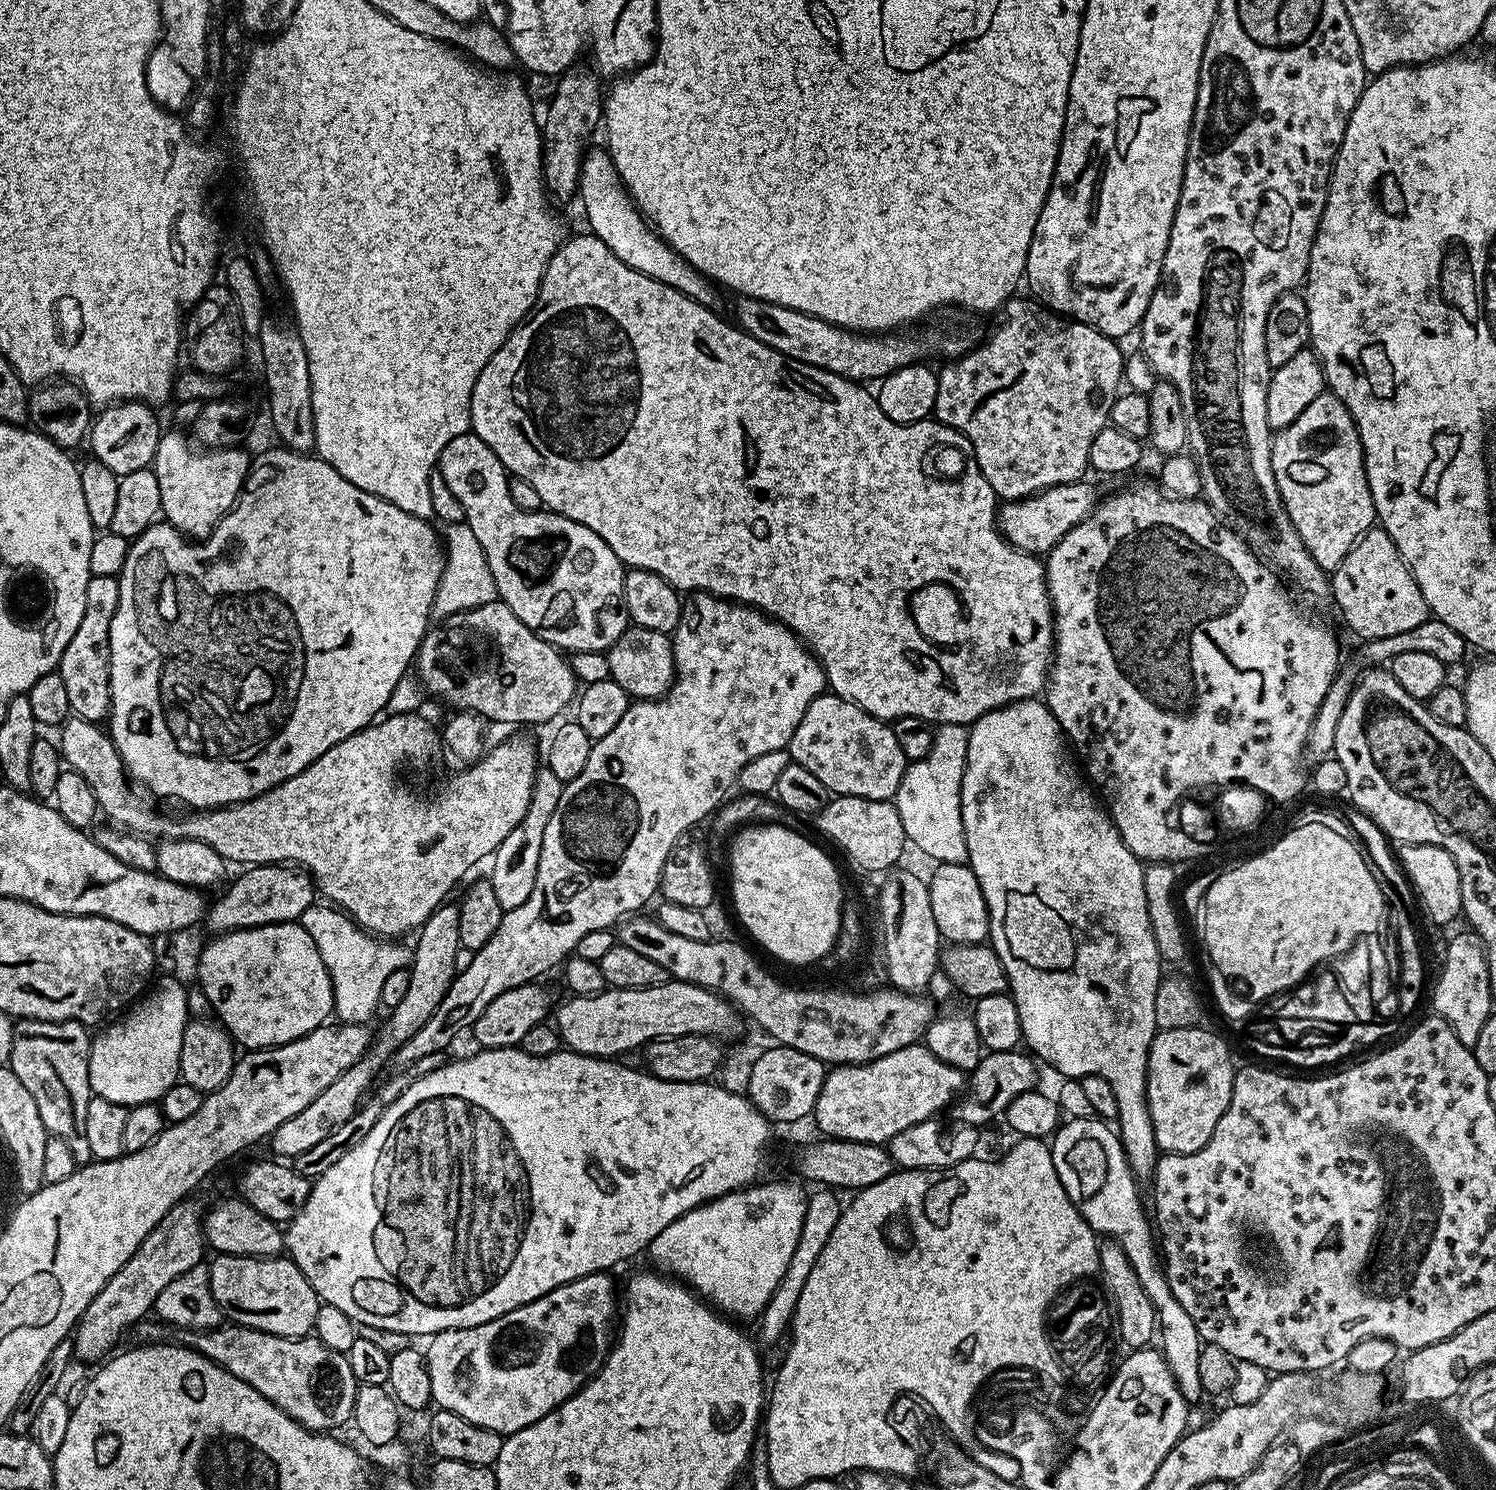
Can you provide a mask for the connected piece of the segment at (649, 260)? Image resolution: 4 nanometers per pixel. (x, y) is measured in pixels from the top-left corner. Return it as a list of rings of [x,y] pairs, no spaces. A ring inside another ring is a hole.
[[[594,144],[585,151],[583,162],[580,164],[577,191],[578,200],[581,200],[591,226],[589,228],[591,233],[609,246],[620,261],[666,286],[674,286],[674,290],[686,294],[691,300],[697,300],[702,306],[713,310],[721,307],[719,305],[721,289],[709,283],[703,272],[696,271],[696,267],[677,254],[664,241],[664,237],[657,234],[647,222],[618,174],[611,153],[605,147]]]

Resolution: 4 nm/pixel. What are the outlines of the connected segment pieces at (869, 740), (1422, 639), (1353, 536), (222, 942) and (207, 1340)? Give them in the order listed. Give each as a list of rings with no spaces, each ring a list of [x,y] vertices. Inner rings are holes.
[[[822,694],[806,706],[806,714],[802,714],[802,722],[798,722],[798,730],[794,730],[787,749],[795,763],[806,766],[806,770],[810,770],[810,774],[836,796],[892,800],[906,767],[902,746],[898,746],[898,738],[894,738],[892,724],[871,716],[862,710],[862,706],[835,694]]]
[[[1429,618],[1426,622],[1422,622],[1422,626],[1414,626],[1414,630],[1406,630],[1403,634],[1390,634],[1390,638],[1366,640],[1359,646],[1361,647],[1360,652],[1354,653],[1349,660],[1347,657],[1341,663],[1340,671],[1337,672],[1334,682],[1330,682],[1330,690],[1314,718],[1306,749],[1307,755],[1311,759],[1313,756],[1313,761],[1327,760],[1333,755],[1338,734],[1338,722],[1342,722],[1342,710],[1346,710],[1346,702],[1350,702],[1350,694],[1365,670],[1387,665],[1398,654],[1407,653],[1430,654],[1433,658],[1438,658],[1438,662],[1452,666],[1452,664],[1462,663],[1464,655],[1470,652],[1468,641],[1462,638],[1462,634],[1458,634],[1458,630],[1453,630],[1451,626],[1446,626],[1446,622],[1435,618]]]
[[[1324,391],[1314,398],[1290,426],[1279,429],[1272,437],[1272,465],[1274,478],[1278,482],[1278,490],[1286,510],[1290,514],[1290,522],[1294,522],[1294,530],[1302,538],[1306,550],[1325,570],[1334,570],[1350,554],[1350,550],[1377,523],[1374,510],[1374,498],[1370,494],[1370,482],[1366,478],[1364,451],[1360,441],[1360,431],[1346,406],[1332,393]]]
[[[299,922],[239,928],[217,935],[212,941],[209,939],[200,952],[197,974],[198,986],[206,994],[215,1019],[244,1050],[281,1048],[283,1044],[301,1040],[316,1028],[325,1027],[336,1007],[326,962],[322,962],[322,954],[318,954],[318,946],[314,946],[314,938],[306,934]]]
[[[224,1322],[211,1330],[184,1330],[179,1335],[178,1340],[183,1347],[190,1348],[193,1352],[200,1352],[206,1359],[212,1360],[230,1374],[234,1374],[234,1378],[242,1378],[246,1386],[254,1386],[254,1390],[258,1390],[262,1398],[274,1402],[274,1406],[278,1406],[302,1427],[309,1428],[312,1432],[327,1433],[329,1430],[336,1430],[332,1428],[340,1428],[344,1423],[347,1425],[351,1421],[358,1387],[354,1378],[354,1370],[350,1370],[350,1362],[345,1353],[330,1350],[330,1346],[326,1346],[315,1334],[275,1336],[241,1324]]]

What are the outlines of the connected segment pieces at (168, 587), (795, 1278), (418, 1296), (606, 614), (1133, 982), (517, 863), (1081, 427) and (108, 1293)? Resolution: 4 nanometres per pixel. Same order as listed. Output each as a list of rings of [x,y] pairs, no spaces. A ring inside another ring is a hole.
[[[283,446],[275,447],[270,449],[269,452],[262,453],[257,460],[255,457],[251,461],[248,477],[244,479],[244,490],[240,493],[240,499],[220,519],[218,526],[209,536],[205,536],[199,542],[190,542],[189,537],[182,535],[177,528],[173,528],[167,522],[152,524],[141,536],[137,536],[135,540],[129,543],[126,562],[118,577],[120,597],[118,598],[118,610],[110,622],[110,646],[108,647],[110,702],[112,705],[108,711],[106,724],[110,729],[114,746],[128,770],[129,777],[137,785],[145,784],[150,791],[157,792],[160,796],[173,796],[176,800],[185,800],[189,804],[187,807],[192,810],[224,808],[228,804],[240,804],[243,800],[254,798],[258,794],[278,786],[286,778],[294,778],[294,774],[306,770],[306,766],[310,766],[310,762],[314,762],[319,756],[326,754],[326,750],[330,750],[330,746],[350,738],[355,732],[360,732],[373,723],[383,713],[387,703],[390,702],[390,694],[393,693],[398,680],[409,672],[410,665],[415,661],[416,651],[420,649],[424,634],[430,627],[428,616],[430,617],[432,612],[432,603],[436,597],[440,579],[446,571],[446,549],[442,543],[441,533],[439,531],[435,532],[428,520],[406,514],[406,510],[398,510],[398,506],[380,500],[374,494],[366,494],[366,490],[358,490],[358,486],[354,486],[354,482],[346,482],[346,478],[342,478],[342,474],[338,474],[338,470],[334,470],[334,466],[330,466],[315,454],[293,452],[292,449]],[[235,544],[236,557],[228,556],[228,548],[234,547]]]
[[[818,1188],[814,1194],[808,1196],[806,1208],[806,1218],[803,1219],[802,1232],[798,1238],[798,1245],[795,1246],[794,1255],[790,1258],[790,1263],[786,1268],[778,1289],[771,1295],[770,1302],[764,1307],[759,1317],[762,1338],[766,1342],[776,1341],[783,1333],[787,1333],[791,1325],[792,1316],[796,1312],[798,1298],[801,1297],[802,1289],[806,1286],[806,1280],[810,1276],[814,1263],[818,1260],[818,1255],[822,1254],[822,1249],[829,1241],[830,1234],[833,1233],[834,1226],[837,1225],[844,1206],[839,1202],[839,1196],[833,1189]]]
[[[517,1046],[517,1047],[514,1047],[514,1048],[485,1048],[485,1049],[483,1049],[483,1050],[476,1050],[476,1053],[474,1053],[474,1054],[473,1054],[473,1056],[468,1056],[468,1057],[466,1057],[466,1058],[465,1058],[465,1060],[452,1060],[452,1059],[449,1059],[449,1060],[448,1060],[448,1061],[447,1061],[447,1062],[446,1062],[446,1063],[445,1063],[445,1064],[444,1064],[444,1065],[443,1065],[443,1066],[442,1066],[442,1067],[441,1067],[441,1068],[439,1068],[439,1069],[438,1069],[438,1070],[434,1070],[434,1071],[433,1071],[433,1072],[431,1072],[431,1073],[430,1073],[430,1074],[426,1074],[426,1075],[425,1075],[425,1076],[423,1076],[423,1077],[422,1077],[422,1078],[418,1078],[418,1079],[417,1079],[417,1080],[416,1080],[416,1081],[414,1081],[414,1083],[412,1083],[412,1084],[411,1084],[411,1085],[410,1085],[410,1086],[406,1086],[406,1090],[402,1090],[402,1094],[401,1094],[401,1095],[400,1095],[400,1097],[398,1097],[398,1099],[397,1099],[397,1100],[395,1100],[395,1102],[393,1102],[393,1104],[391,1104],[391,1105],[390,1105],[390,1107],[388,1107],[388,1109],[386,1109],[386,1111],[384,1111],[384,1113],[383,1113],[383,1114],[382,1114],[382,1118],[378,1118],[378,1122],[374,1122],[374,1126],[373,1126],[373,1127],[372,1127],[372,1129],[371,1129],[371,1130],[370,1130],[370,1134],[366,1134],[366,1138],[362,1138],[362,1142],[358,1142],[358,1146],[354,1146],[354,1147],[353,1147],[353,1148],[351,1148],[351,1149],[350,1149],[350,1150],[346,1150],[346,1154],[342,1154],[342,1158],[338,1158],[338,1162],[334,1162],[334,1166],[330,1166],[330,1170],[326,1170],[326,1171],[325,1171],[325,1172],[323,1172],[323,1173],[322,1173],[322,1174],[321,1174],[321,1175],[320,1175],[320,1176],[318,1176],[318,1177],[315,1177],[315,1179],[313,1179],[313,1180],[312,1180],[312,1181],[311,1181],[311,1186],[312,1186],[312,1189],[311,1189],[311,1190],[310,1190],[310,1192],[309,1192],[309,1194],[308,1194],[308,1197],[307,1197],[307,1198],[306,1198],[306,1202],[305,1202],[305,1203],[304,1203],[304,1204],[303,1204],[303,1206],[301,1206],[301,1207],[300,1207],[300,1212],[299,1212],[299,1213],[298,1213],[298,1214],[297,1214],[297,1216],[295,1216],[295,1218],[294,1218],[294,1219],[293,1219],[293,1220],[290,1220],[290,1221],[287,1221],[287,1224],[286,1224],[286,1231],[285,1231],[285,1232],[284,1232],[284,1246],[285,1246],[285,1249],[286,1249],[286,1252],[287,1252],[287,1255],[288,1255],[288,1256],[289,1256],[289,1257],[290,1257],[290,1259],[292,1259],[292,1260],[293,1260],[293,1261],[294,1261],[294,1263],[295,1263],[295,1264],[296,1264],[296,1265],[297,1265],[297,1266],[298,1266],[298,1270],[302,1270],[302,1274],[303,1274],[303,1275],[304,1275],[304,1277],[305,1277],[305,1278],[307,1278],[307,1279],[308,1279],[308,1281],[309,1281],[309,1282],[310,1282],[310,1286],[311,1286],[311,1287],[312,1287],[312,1289],[313,1289],[313,1290],[314,1290],[314,1291],[315,1291],[315,1292],[316,1292],[316,1294],[317,1294],[317,1296],[319,1296],[319,1297],[320,1297],[320,1299],[321,1299],[321,1301],[323,1301],[323,1303],[325,1303],[325,1304],[329,1304],[329,1305],[330,1305],[330,1306],[338,1306],[338,1310],[342,1310],[342,1314],[346,1314],[346,1315],[347,1315],[347,1316],[348,1316],[348,1317],[349,1317],[349,1318],[350,1318],[350,1319],[351,1319],[351,1320],[352,1320],[352,1321],[353,1321],[353,1322],[355,1322],[355,1323],[356,1323],[356,1324],[357,1324],[357,1325],[361,1325],[361,1324],[365,1324],[365,1325],[366,1325],[366,1326],[378,1326],[378,1327],[379,1327],[379,1328],[381,1328],[381,1329],[382,1329],[382,1330],[394,1330],[394,1331],[395,1331],[395,1332],[401,1332],[401,1333],[402,1333],[402,1334],[406,1334],[406,1335],[407,1335],[407,1336],[408,1336],[408,1337],[410,1337],[410,1338],[416,1338],[416,1336],[425,1336],[425,1338],[431,1338],[431,1337],[433,1337],[433,1336],[435,1336],[435,1335],[436,1335],[436,1333],[438,1333],[438,1332],[448,1332],[448,1331],[449,1331],[449,1330],[450,1330],[450,1329],[452,1329],[452,1328],[469,1328],[469,1327],[470,1327],[470,1326],[482,1326],[482,1325],[483,1325],[483,1324],[485,1324],[485,1323],[486,1323],[486,1322],[490,1322],[490,1321],[491,1321],[491,1320],[493,1320],[493,1319],[494,1319],[494,1318],[498,1318],[498,1317],[499,1317],[499,1316],[501,1316],[501,1315],[502,1315],[502,1314],[506,1314],[506,1313],[507,1313],[507,1312],[509,1312],[509,1311],[510,1311],[510,1310],[518,1310],[518,1306],[526,1306],[526,1302],[534,1302],[534,1301],[535,1301],[535,1300],[537,1300],[537,1299],[538,1299],[538,1298],[542,1298],[542,1297],[543,1297],[543,1296],[545,1296],[545,1295],[546,1295],[546,1294],[547,1294],[547,1293],[548,1293],[548,1292],[549,1292],[549,1291],[550,1291],[550,1290],[554,1290],[554,1289],[555,1289],[555,1288],[557,1288],[557,1287],[558,1287],[558,1286],[562,1286],[562,1285],[563,1285],[563,1284],[569,1284],[569,1282],[571,1282],[571,1281],[572,1281],[572,1280],[577,1280],[577,1279],[578,1279],[578,1278],[582,1278],[582,1277],[583,1277],[583,1276],[589,1276],[589,1275],[590,1275],[590,1274],[594,1274],[594,1273],[595,1273],[595,1272],[602,1272],[602,1271],[605,1271],[605,1270],[612,1270],[612,1267],[614,1267],[614,1266],[615,1266],[615,1264],[616,1264],[616,1263],[618,1263],[618,1262],[619,1262],[619,1260],[628,1260],[628,1259],[630,1259],[630,1258],[631,1258],[631,1256],[636,1256],[636,1255],[638,1255],[638,1254],[639,1254],[639,1252],[640,1252],[640,1255],[641,1255],[641,1253],[643,1253],[643,1252],[644,1252],[644,1251],[645,1251],[645,1250],[646,1250],[646,1249],[647,1249],[647,1248],[648,1248],[648,1247],[649,1247],[649,1246],[650,1246],[650,1242],[654,1242],[654,1238],[658,1238],[658,1234],[662,1234],[662,1230],[666,1230],[666,1226],[670,1226],[670,1222],[674,1222],[674,1221],[675,1221],[675,1220],[677,1220],[677,1219],[678,1219],[678,1218],[682,1218],[682,1214],[686,1214],[686,1213],[687,1213],[687,1212],[689,1212],[689,1211],[690,1211],[690,1210],[694,1210],[694,1209],[695,1209],[695,1208],[696,1208],[696,1207],[697,1207],[697,1206],[698,1206],[698,1205],[700,1205],[700,1204],[704,1204],[704,1203],[705,1203],[705,1202],[706,1202],[706,1201],[708,1201],[708,1200],[713,1200],[713,1199],[714,1199],[714,1198],[718,1198],[718,1197],[719,1197],[719,1196],[724,1196],[724,1195],[726,1195],[726,1193],[728,1193],[728,1192],[736,1192],[736,1191],[738,1191],[738,1189],[740,1189],[740,1188],[746,1188],[746,1187],[749,1187],[749,1186],[751,1186],[751,1185],[753,1185],[753,1184],[755,1184],[755,1183],[757,1183],[757,1181],[759,1181],[759,1180],[760,1180],[760,1179],[761,1179],[761,1177],[763,1177],[763,1176],[760,1176],[760,1175],[762,1175],[762,1174],[763,1174],[763,1172],[764,1172],[764,1171],[766,1171],[766,1170],[767,1170],[767,1168],[768,1168],[768,1143],[770,1143],[770,1142],[771,1142],[771,1140],[772,1140],[772,1131],[774,1131],[774,1128],[773,1128],[773,1125],[772,1125],[772,1124],[771,1124],[771,1123],[770,1123],[770,1122],[769,1122],[769,1121],[768,1121],[768,1119],[767,1119],[767,1118],[766,1118],[766,1117],[765,1117],[765,1116],[764,1116],[764,1115],[762,1115],[762,1113],[760,1113],[760,1112],[759,1112],[759,1110],[758,1110],[758,1109],[756,1109],[756,1108],[755,1108],[755,1106],[753,1106],[753,1104],[752,1104],[752,1101],[751,1101],[751,1100],[749,1100],[749,1099],[748,1099],[748,1097],[747,1097],[747,1095],[744,1095],[744,1094],[741,1094],[741,1093],[740,1093],[740,1096],[739,1096],[739,1094],[738,1094],[738,1093],[736,1093],[736,1092],[731,1092],[731,1090],[730,1090],[730,1089],[728,1089],[728,1088],[719,1088],[719,1086],[718,1086],[718,1085],[716,1085],[716,1084],[712,1084],[712,1083],[716,1083],[716,1082],[666,1082],[666,1081],[665,1081],[665,1080],[663,1080],[663,1079],[662,1079],[662,1078],[658,1078],[658,1077],[657,1077],[657,1076],[653,1076],[653,1075],[652,1075],[652,1073],[651,1073],[651,1072],[649,1072],[649,1071],[647,1071],[647,1070],[641,1070],[641,1072],[639,1072],[639,1070],[638,1070],[638,1069],[636,1069],[636,1068],[627,1068],[627,1066],[626,1066],[626,1065],[624,1065],[624,1064],[620,1064],[620,1063],[624,1063],[624,1062],[617,1062],[617,1061],[616,1061],[616,1060],[615,1060],[615,1059],[612,1059],[612,1058],[601,1058],[601,1057],[598,1057],[598,1056],[584,1056],[584,1055],[583,1055],[583,1054],[581,1054],[581,1053],[580,1053],[580,1052],[573,1052],[573,1051],[571,1051],[571,1050],[561,1050],[561,1051],[558,1051],[558,1052],[555,1052],[555,1053],[554,1053],[554,1054],[550,1054],[550,1055],[549,1055],[549,1056],[547,1056],[547,1057],[546,1057],[546,1058],[534,1058],[534,1057],[533,1057],[533,1056],[531,1056],[531,1055],[530,1055],[530,1054],[526,1054],[526,1053],[525,1053],[525,1052],[524,1052],[524,1051],[523,1051],[523,1050],[522,1050],[522,1049],[520,1049],[520,1048],[519,1048],[519,1046]]]
[[[467,432],[452,438],[437,460],[437,471],[463,506],[464,519],[482,545],[494,575],[497,597],[548,644],[572,654],[607,651],[630,626],[624,605],[625,565],[589,527],[556,512],[519,507],[510,496],[509,473],[482,438]]]
[[[1043,699],[1016,700],[1012,704],[982,714],[982,718],[978,718],[976,723],[971,725],[960,797],[962,798],[962,826],[968,847],[967,865],[978,878],[978,886],[982,886],[982,898],[986,898],[988,940],[991,948],[998,954],[998,958],[1002,958],[1002,966],[1006,970],[1008,979],[1008,992],[1014,1006],[1018,1006],[1023,1043],[1029,1044],[1027,1047],[1033,1057],[1041,1061],[1049,1060],[1061,1072],[1059,1074],[1061,1077],[1097,1076],[1106,1078],[1106,1082],[1110,1082],[1110,1087],[1114,1089],[1114,1098],[1118,1098],[1115,1123],[1120,1124],[1118,1135],[1120,1145],[1124,1147],[1126,1162],[1137,1181],[1151,1181],[1156,1170],[1158,1149],[1154,1138],[1154,1126],[1150,1122],[1146,1086],[1148,1085],[1148,1055],[1152,1040],[1158,1031],[1155,1022],[1155,995],[1158,994],[1162,979],[1162,972],[1160,972],[1162,957],[1154,942],[1154,930],[1150,926],[1144,881],[1145,865],[1128,849],[1122,834],[1116,828],[1112,817],[1108,815],[1107,807],[1101,803],[1097,793],[1090,787],[1089,781],[1082,775],[1074,759],[1068,737],[1064,735],[1058,718],[1054,718],[1054,714]]]
[[[547,766],[536,773],[536,789],[532,792],[532,804],[526,810],[526,818],[506,838],[502,838],[502,846],[498,846],[491,857],[492,873],[490,879],[497,895],[498,904],[504,911],[517,909],[524,905],[534,890],[534,882],[538,878],[538,858],[542,858],[542,838],[546,834],[546,826],[554,810],[558,810],[558,798],[562,783],[551,773]]]
[[[1013,298],[1004,303],[1002,309],[1004,321],[993,332],[991,329],[987,339],[981,342],[978,347],[973,348],[972,351],[967,352],[966,355],[945,363],[948,365],[942,370],[939,369],[938,372],[938,398],[936,399],[935,419],[954,430],[958,430],[967,438],[974,450],[976,461],[986,478],[986,482],[990,482],[990,486],[995,490],[997,497],[1004,502],[1024,500],[1027,496],[1037,495],[1059,484],[1072,484],[1076,480],[1085,479],[1090,468],[1088,462],[1090,442],[1094,442],[1094,434],[1098,434],[1098,430],[1102,430],[1104,425],[1109,423],[1112,407],[1118,393],[1121,391],[1122,381],[1124,380],[1126,356],[1125,353],[1120,353],[1120,348],[1116,345],[1119,343],[1113,337],[1102,334],[1077,320],[1065,318],[1041,306],[1035,299],[1027,299]]]
[[[185,1198],[164,1215],[162,1222],[158,1222],[154,1230],[150,1230],[150,1234],[141,1242],[134,1255],[121,1266],[118,1274],[114,1274],[114,1278],[110,1278],[106,1286],[102,1286],[102,1290],[94,1294],[90,1306],[86,1306],[77,1320],[71,1337],[75,1359],[103,1361],[113,1351],[111,1348],[119,1342],[120,1335],[128,1327],[129,1331],[141,1323],[155,1309],[156,1299],[162,1290],[174,1278],[185,1274],[205,1259],[204,1252],[206,1253],[206,1241],[202,1208],[192,1198]]]

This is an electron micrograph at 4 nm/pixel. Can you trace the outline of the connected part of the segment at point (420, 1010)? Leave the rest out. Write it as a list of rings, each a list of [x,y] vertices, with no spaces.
[[[445,902],[434,910],[434,914],[430,914],[430,918],[426,918],[426,922],[414,936],[416,942],[414,941],[410,965],[409,990],[403,995],[402,1002],[387,1013],[388,1021],[381,1026],[380,1032],[378,1028],[372,1044],[361,1060],[354,1062],[350,1070],[334,1078],[334,1082],[330,1082],[330,1086],[326,1086],[326,1090],[322,1090],[322,1094],[318,1094],[318,1098],[314,1098],[314,1102],[306,1106],[306,1110],[298,1110],[294,1118],[282,1122],[282,1126],[272,1131],[270,1145],[277,1152],[273,1152],[277,1157],[301,1156],[306,1150],[314,1150],[314,1146],[318,1146],[318,1142],[322,1142],[322,1138],[326,1138],[334,1129],[342,1127],[360,1108],[366,1093],[373,1087],[372,1079],[379,1074],[380,1067],[384,1063],[387,1065],[395,1052],[410,1038],[414,1038],[414,1034],[418,1034],[418,1030],[426,1026],[434,1010],[438,1010],[458,971],[456,959],[462,955],[458,938],[459,913],[460,909],[455,903]]]

